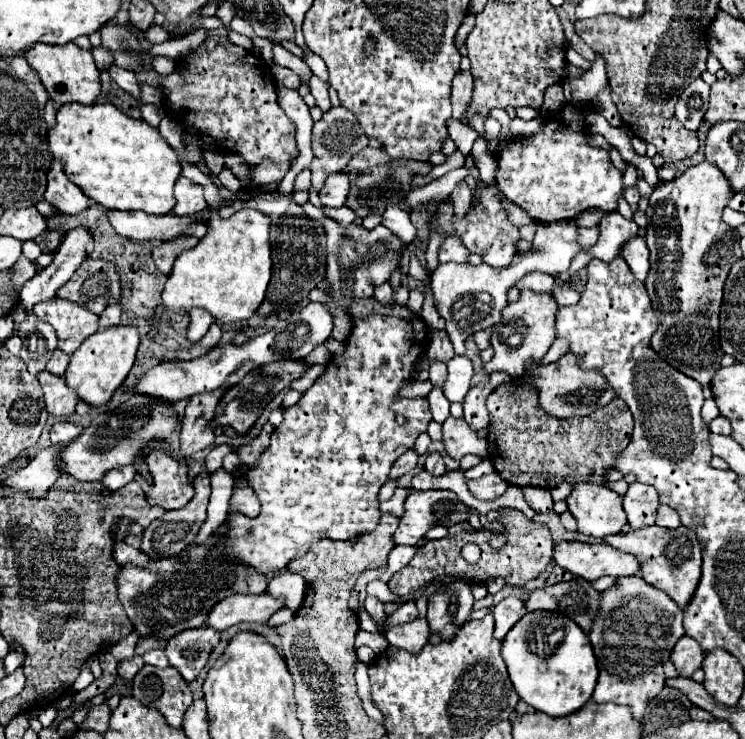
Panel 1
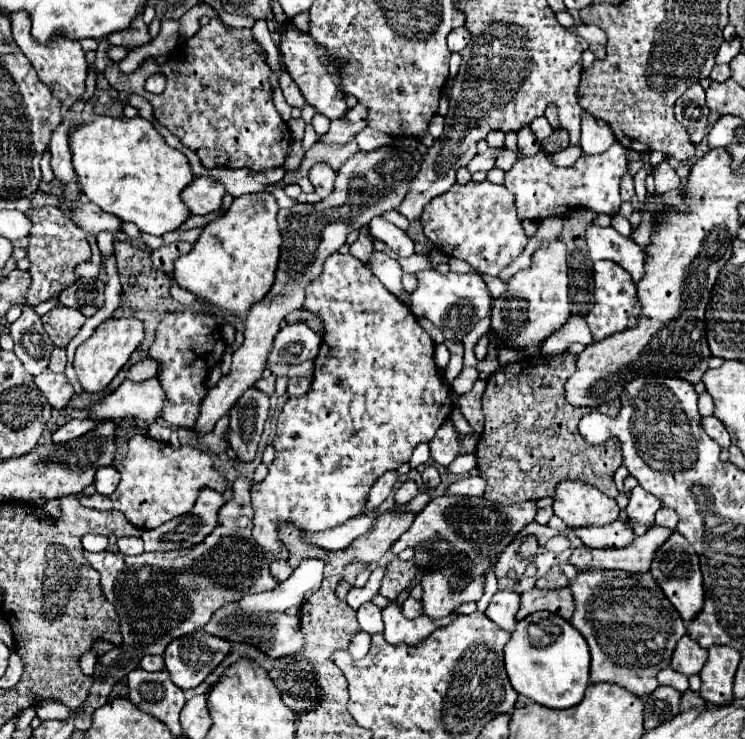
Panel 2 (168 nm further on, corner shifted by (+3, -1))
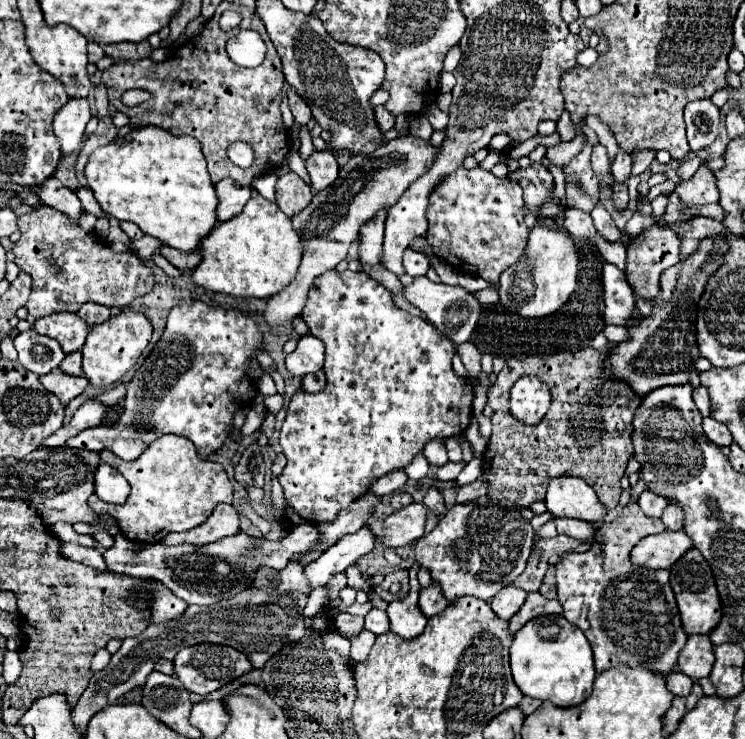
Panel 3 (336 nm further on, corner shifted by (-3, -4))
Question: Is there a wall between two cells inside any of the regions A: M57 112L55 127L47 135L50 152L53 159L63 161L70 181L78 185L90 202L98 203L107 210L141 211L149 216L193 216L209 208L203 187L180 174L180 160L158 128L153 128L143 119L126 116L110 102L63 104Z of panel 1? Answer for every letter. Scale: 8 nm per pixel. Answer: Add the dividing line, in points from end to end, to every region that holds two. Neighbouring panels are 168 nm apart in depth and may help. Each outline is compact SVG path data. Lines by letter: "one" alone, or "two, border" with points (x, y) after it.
A: two, border (181, 175), (173, 186), (176, 201), (172, 213)

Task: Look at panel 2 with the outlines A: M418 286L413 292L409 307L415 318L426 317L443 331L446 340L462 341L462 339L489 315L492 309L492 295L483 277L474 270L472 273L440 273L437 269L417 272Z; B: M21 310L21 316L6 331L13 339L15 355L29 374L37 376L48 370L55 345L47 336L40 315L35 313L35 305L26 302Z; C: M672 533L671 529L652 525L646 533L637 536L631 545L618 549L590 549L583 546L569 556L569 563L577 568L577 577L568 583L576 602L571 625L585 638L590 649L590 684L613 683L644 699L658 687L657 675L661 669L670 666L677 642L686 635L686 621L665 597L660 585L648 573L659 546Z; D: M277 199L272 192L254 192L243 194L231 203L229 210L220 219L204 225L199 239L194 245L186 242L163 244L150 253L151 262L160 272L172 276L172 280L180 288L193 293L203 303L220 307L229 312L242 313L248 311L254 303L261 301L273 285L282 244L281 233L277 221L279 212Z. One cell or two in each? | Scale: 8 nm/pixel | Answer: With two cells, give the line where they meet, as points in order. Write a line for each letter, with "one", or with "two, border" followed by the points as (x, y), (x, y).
A: one
B: one
C: two, border (578, 572), (586, 569), (609, 569), (647, 573)
D: two, border (192, 245), (185, 254), (182, 254), (174, 262), (172, 275)

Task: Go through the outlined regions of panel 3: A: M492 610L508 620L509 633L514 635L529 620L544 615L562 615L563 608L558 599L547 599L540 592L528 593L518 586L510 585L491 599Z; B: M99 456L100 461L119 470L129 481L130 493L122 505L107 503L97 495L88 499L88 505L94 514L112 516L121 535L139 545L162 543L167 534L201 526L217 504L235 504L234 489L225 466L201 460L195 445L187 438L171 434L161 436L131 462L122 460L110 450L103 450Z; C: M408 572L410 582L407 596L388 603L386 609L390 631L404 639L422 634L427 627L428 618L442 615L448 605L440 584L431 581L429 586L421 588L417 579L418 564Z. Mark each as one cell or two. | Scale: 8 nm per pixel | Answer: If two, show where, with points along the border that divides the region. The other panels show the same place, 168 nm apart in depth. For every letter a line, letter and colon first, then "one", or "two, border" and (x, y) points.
A: two, border (528, 593), (524, 602), (508, 621)
B: one
C: two, border (421, 588), (417, 596), (418, 608), (427, 618)

